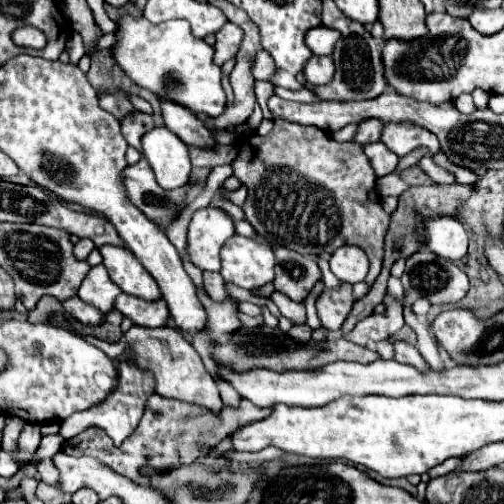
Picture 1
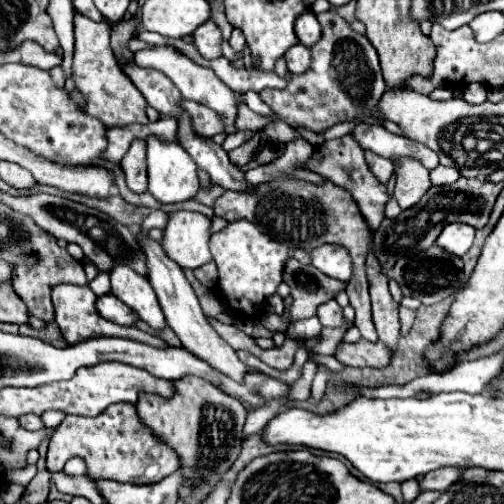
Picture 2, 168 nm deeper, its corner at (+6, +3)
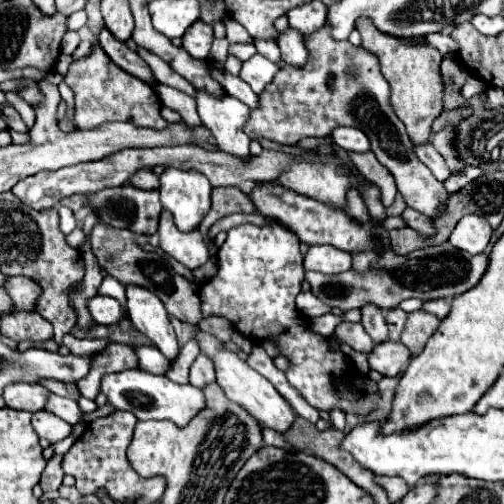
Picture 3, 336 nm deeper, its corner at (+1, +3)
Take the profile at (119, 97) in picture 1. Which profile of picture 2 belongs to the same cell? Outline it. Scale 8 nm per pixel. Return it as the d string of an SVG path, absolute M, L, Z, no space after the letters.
M76 13L74 17L74 33L76 33L76 51L72 77L76 89L84 97L84 113L92 113L92 117L100 119L106 127L112 125L130 125L130 123L148 123L146 117L146 101L144 95L132 85L124 71L120 69L112 49L110 49L110 25L106 21L92 21L84 15Z

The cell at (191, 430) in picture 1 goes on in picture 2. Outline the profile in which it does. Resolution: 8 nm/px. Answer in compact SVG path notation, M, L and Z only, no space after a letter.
M130 403L110 405L98 417L66 415L50 441L46 467L50 471L62 471L64 463L72 457L86 461L88 477L92 479L112 479L130 485L152 485L180 467L176 451L166 443L156 441L152 431L140 423L136 407Z

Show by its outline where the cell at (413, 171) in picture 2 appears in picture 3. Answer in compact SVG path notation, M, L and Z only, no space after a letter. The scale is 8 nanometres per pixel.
M325 25L321 31L309 35L305 45L309 49L307 65L301 69L285 65L281 69L281 73L277 73L277 77L259 95L261 107L251 111L251 117L245 125L245 133L251 139L269 139L269 141L277 141L281 145L293 145L303 137L331 135L331 131L335 131L341 125L357 127L367 133L367 137L371 141L371 151L375 153L375 157L393 173L397 189L403 195L407 207L411 207L423 215L429 215L429 217L433 217L433 213L441 213L441 209L445 209L447 191L445 191L443 183L437 181L433 177L433 173L429 173L429 167L423 161L419 161L419 157L413 153L413 143L405 131L405 125L397 119L397 115L393 113L393 107L389 103L389 83L381 75L377 57L373 53L369 53L367 49L363 49L361 45L355 47L349 41L335 41L331 37L331 25Z

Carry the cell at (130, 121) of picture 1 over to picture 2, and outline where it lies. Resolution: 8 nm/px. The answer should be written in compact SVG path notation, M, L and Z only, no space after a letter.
M134 141L120 165L126 171L126 183L128 189L134 193L144 193L148 189L148 177L146 177L146 143Z

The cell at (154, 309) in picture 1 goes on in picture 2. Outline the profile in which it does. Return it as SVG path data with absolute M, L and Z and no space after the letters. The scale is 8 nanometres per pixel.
M112 293L98 297L96 309L98 309L100 317L104 317L106 321L112 321L116 325L128 325L130 327L138 321L138 315L132 309L128 309L122 301L118 301Z

